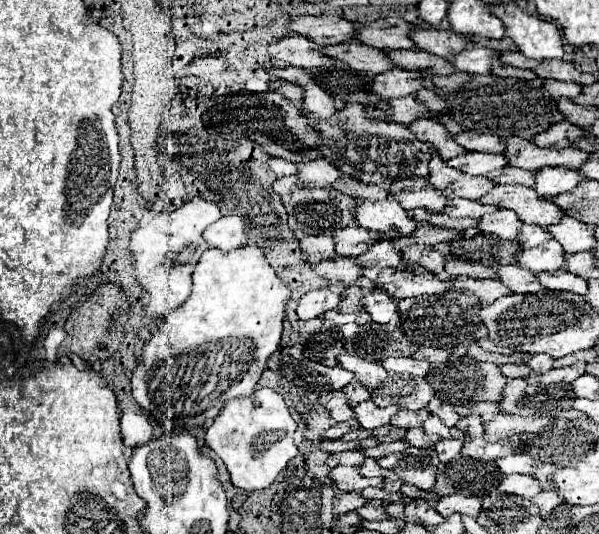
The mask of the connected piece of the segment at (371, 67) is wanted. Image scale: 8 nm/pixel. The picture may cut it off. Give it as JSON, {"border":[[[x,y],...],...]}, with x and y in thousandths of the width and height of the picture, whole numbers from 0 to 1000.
{"border":[[[593,75],[586,79],[569,79],[559,86],[543,86],[536,94],[543,105],[569,112],[576,120],[583,120],[589,131],[596,135],[609,135],[609,139],[636,139],[649,127],[656,127],[656,116],[646,109],[646,101],[639,94],[599,82]]]}

